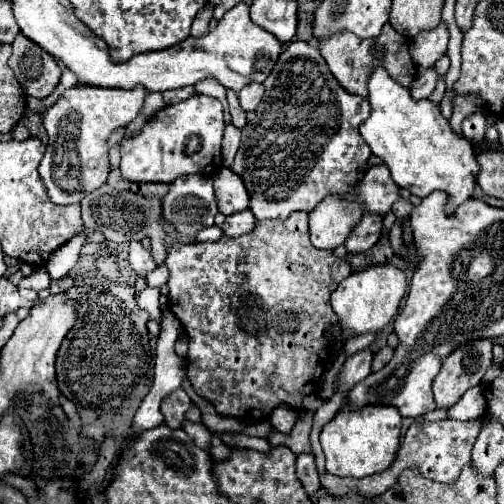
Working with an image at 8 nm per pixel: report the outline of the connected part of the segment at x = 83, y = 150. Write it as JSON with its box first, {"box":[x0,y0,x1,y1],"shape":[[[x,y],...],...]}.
{"box":[38,85,146,205],"shape":[[[74,85],[66,89],[58,101],[42,113],[42,125],[48,133],[48,147],[38,173],[48,189],[50,199],[56,205],[80,203],[82,197],[98,189],[108,179],[108,135],[126,123],[130,123],[144,101],[146,89],[142,85],[134,89],[102,89],[92,85]]]}

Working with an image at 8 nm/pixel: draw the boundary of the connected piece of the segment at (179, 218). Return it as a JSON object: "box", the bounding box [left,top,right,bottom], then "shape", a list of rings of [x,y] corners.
{"box":[164,175,216,237],"shape":[[[190,175],[170,183],[170,191],[164,197],[164,217],[180,235],[194,237],[198,231],[212,227],[216,215],[212,179]]]}

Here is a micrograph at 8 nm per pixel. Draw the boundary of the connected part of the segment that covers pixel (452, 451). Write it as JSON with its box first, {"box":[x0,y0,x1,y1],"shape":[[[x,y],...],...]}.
{"box":[320,417,486,495],"shape":[[[478,417],[478,419],[470,419],[470,421],[444,419],[444,421],[434,421],[434,423],[426,423],[426,421],[414,423],[414,425],[408,427],[408,431],[402,439],[402,445],[398,449],[398,455],[386,471],[376,473],[376,475],[368,475],[368,477],[362,477],[362,479],[352,479],[352,477],[340,479],[340,477],[322,473],[320,475],[320,485],[324,489],[328,489],[330,493],[344,493],[346,489],[356,489],[356,491],[362,491],[366,495],[370,495],[370,493],[372,495],[382,495],[382,493],[386,493],[386,489],[390,489],[398,481],[398,477],[404,469],[418,469],[418,473],[426,479],[446,483],[446,485],[454,485],[458,481],[458,475],[460,475],[462,467],[472,463],[470,461],[470,451],[476,443],[476,437],[482,431],[484,423],[486,423],[486,417]]]}

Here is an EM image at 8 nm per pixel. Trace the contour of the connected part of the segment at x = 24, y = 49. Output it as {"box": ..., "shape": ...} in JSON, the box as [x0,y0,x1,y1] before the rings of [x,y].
{"box":[8,33,62,99],"shape":[[[18,33],[12,43],[8,67],[14,71],[14,77],[18,77],[24,93],[38,99],[50,95],[62,75],[56,59],[22,33]]]}

